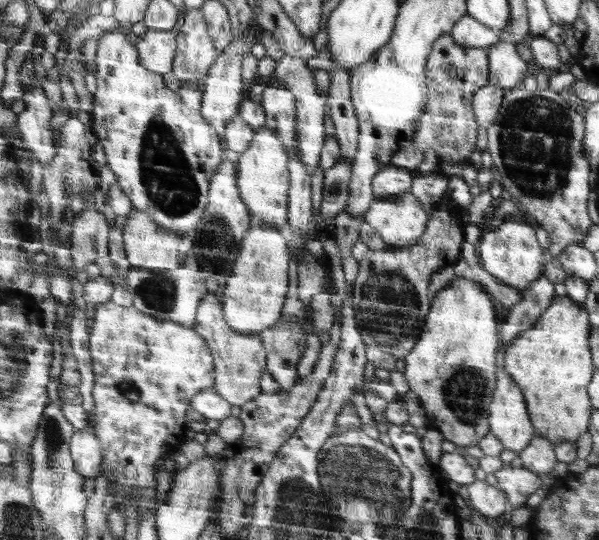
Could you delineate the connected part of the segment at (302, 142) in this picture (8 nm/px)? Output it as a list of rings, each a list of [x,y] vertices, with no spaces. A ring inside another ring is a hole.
[[[284,55],[277,61],[273,69],[273,73],[269,78],[278,78],[282,84],[288,86],[290,91],[294,93],[296,99],[296,128],[294,128],[294,145],[296,145],[296,153],[298,159],[304,163],[308,175],[314,175],[316,167],[320,161],[320,153],[322,145],[326,143],[326,131],[324,129],[324,115],[327,114],[327,101],[323,94],[316,89],[314,83],[314,74],[316,70],[306,65],[306,60],[298,57],[290,57]]]

